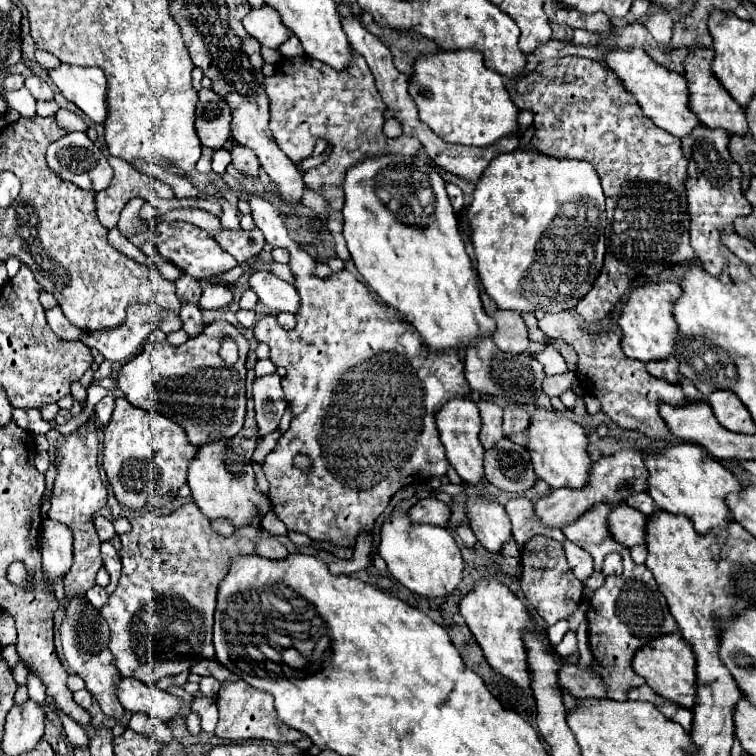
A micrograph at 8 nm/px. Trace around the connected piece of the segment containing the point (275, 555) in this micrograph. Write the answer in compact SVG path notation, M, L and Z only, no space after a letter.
M260 539L256 543L256 553L268 559L284 559L288 555L286 547L282 543L278 543L276 539Z

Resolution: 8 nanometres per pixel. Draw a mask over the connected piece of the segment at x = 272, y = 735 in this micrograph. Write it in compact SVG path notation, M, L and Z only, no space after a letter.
M244 681L236 683L224 683L220 687L220 693L216 697L218 705L218 725L214 729L214 735L228 741L246 741L246 739L264 739L264 741L298 741L302 739L302 733L296 729L290 729L284 725L274 709L272 695L254 689L252 685Z

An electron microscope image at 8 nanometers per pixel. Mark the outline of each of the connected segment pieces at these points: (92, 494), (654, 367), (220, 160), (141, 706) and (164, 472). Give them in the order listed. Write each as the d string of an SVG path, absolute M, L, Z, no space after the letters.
M82 427L68 435L56 439L56 483L52 493L50 519L68 525L74 533L74 563L66 575L66 595L84 595L92 585L96 585L96 573L102 567L100 559L100 539L96 535L92 515L106 505L106 485L98 473L98 437L96 429Z
M674 357L658 359L656 363L648 363L646 369L648 369L648 373L654 375L654 377L668 379L668 381L672 381L672 383L678 383L678 365L676 365L676 359L674 359Z
M224 147L216 149L214 157L212 157L212 171L216 175L222 175L228 165L230 165L230 153L228 153L228 149L224 149Z
M122 677L118 683L116 691L120 703L124 709L138 713L144 711L152 717L158 717L162 721L172 721L178 717L182 709L182 701L168 691L148 687L144 681L132 679L132 677Z
M124 397L114 401L110 423L104 427L104 471L120 505L134 511L150 509L172 501L180 485L186 483L186 471L196 455L188 437L164 415L132 407Z

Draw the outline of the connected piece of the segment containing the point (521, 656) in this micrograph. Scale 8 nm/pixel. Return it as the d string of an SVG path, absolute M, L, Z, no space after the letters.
M484 577L484 579L476 581L474 587L458 601L458 611L464 617L468 629L472 631L472 635L474 635L476 643L480 645L490 667L496 673L500 673L502 677L514 681L528 695L532 695L522 631L528 627L528 623L532 625L534 619L530 617L526 605L504 583L500 583L498 579L492 579L492 577Z

